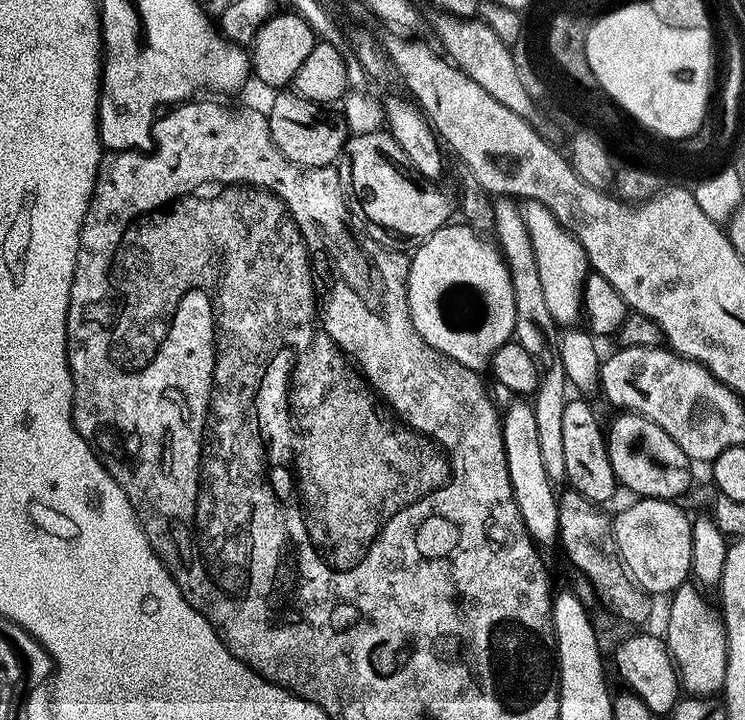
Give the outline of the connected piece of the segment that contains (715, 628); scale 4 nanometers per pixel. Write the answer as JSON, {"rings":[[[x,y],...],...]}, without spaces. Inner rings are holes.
{"rings":[[[689,582],[671,593],[670,610],[666,622],[664,641],[676,664],[681,687],[689,694],[713,697],[724,689],[726,662],[728,661],[728,637],[721,617],[710,611],[703,591]]]}

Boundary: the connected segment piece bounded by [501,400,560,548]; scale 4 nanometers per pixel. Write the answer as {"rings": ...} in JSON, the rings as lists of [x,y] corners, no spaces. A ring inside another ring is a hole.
{"rings":[[[515,400],[502,414],[501,428],[503,444],[507,456],[507,470],[519,512],[527,526],[533,543],[539,547],[553,546],[559,539],[560,523],[558,522],[558,494],[555,485],[546,474],[542,461],[542,450],[539,449],[538,425],[535,423],[531,403]]]}

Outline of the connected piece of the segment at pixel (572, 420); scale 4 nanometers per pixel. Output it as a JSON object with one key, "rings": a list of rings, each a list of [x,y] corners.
{"rings":[[[584,398],[569,399],[562,414],[562,443],[565,448],[566,476],[565,479],[575,491],[580,492],[592,503],[606,504],[613,498],[618,481],[610,464],[607,437],[601,424],[594,414],[593,408]]]}

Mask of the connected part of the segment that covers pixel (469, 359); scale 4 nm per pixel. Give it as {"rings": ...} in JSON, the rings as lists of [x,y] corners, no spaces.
{"rings":[[[449,222],[444,227],[439,228],[434,234],[430,234],[419,245],[420,248],[416,253],[411,253],[410,263],[408,266],[408,309],[412,315],[414,326],[418,330],[418,334],[422,334],[422,338],[431,348],[438,350],[442,354],[446,354],[450,358],[454,358],[454,362],[458,362],[462,366],[473,370],[484,370],[489,367],[492,355],[506,343],[509,343],[514,336],[514,286],[510,286],[510,274],[508,267],[504,261],[504,257],[500,255],[500,249],[491,239],[485,238],[481,233],[469,227],[464,222]]]}

